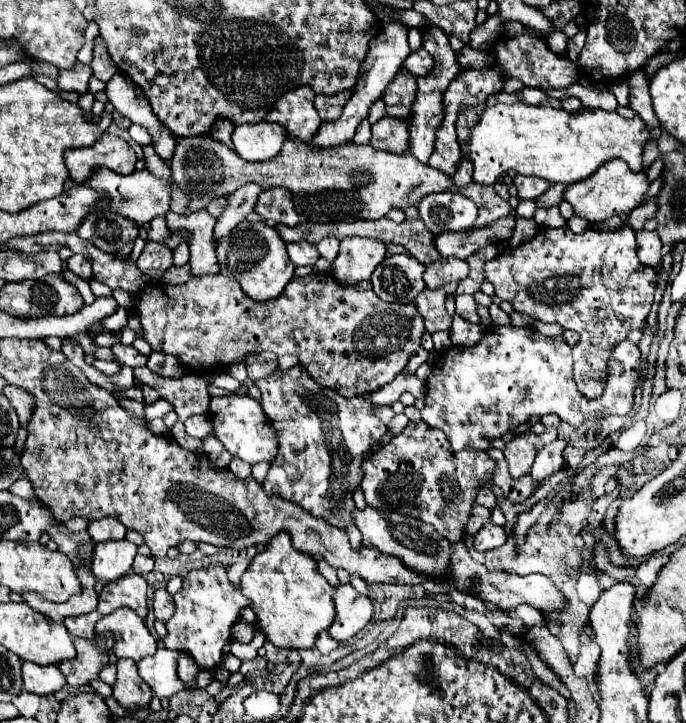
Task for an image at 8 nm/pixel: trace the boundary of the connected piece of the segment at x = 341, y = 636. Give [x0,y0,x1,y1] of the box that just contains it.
[328,583,374,643]

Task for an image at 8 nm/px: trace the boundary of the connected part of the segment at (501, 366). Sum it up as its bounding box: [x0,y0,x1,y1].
[422,325,642,451]

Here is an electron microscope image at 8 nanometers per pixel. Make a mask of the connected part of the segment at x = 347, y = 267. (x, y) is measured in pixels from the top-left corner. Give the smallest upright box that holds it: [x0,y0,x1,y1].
[330,237,386,285]

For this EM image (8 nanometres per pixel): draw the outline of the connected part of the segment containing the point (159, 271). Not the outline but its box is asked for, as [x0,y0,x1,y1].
[138,226,172,281]

